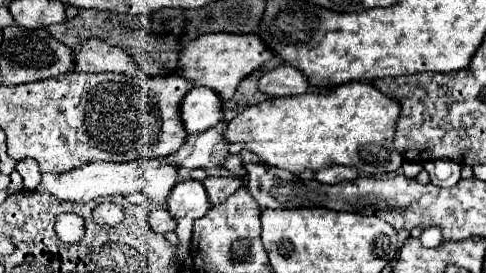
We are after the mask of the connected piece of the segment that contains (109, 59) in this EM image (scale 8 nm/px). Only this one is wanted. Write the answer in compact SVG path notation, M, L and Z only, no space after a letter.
M87 39L83 47L75 47L75 71L115 71L135 75L135 61L119 47L107 45L103 39Z

